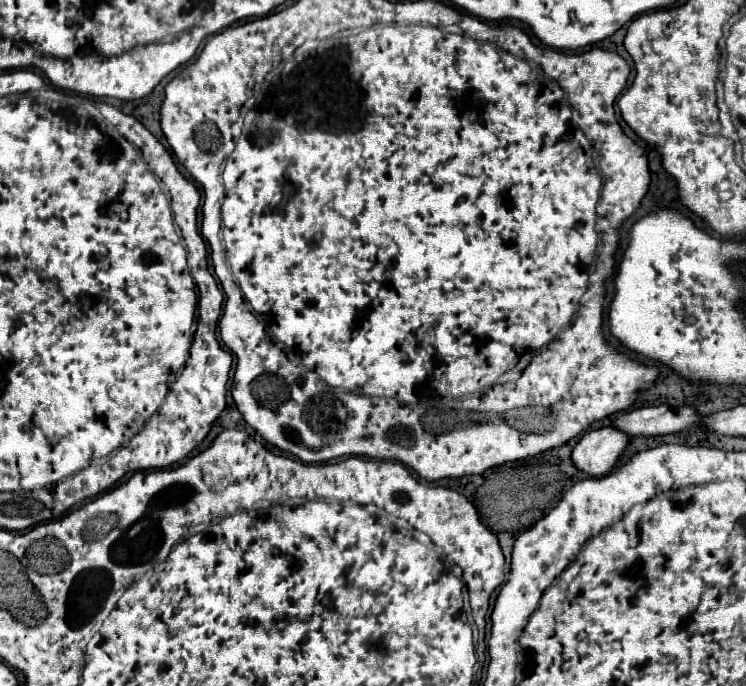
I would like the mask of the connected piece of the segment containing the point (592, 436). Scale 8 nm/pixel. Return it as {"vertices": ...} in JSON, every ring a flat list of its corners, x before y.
{"vertices":[[604,426,592,432,586,432,572,452,574,464,592,476,608,474,618,458,628,448,630,436,614,426]]}

